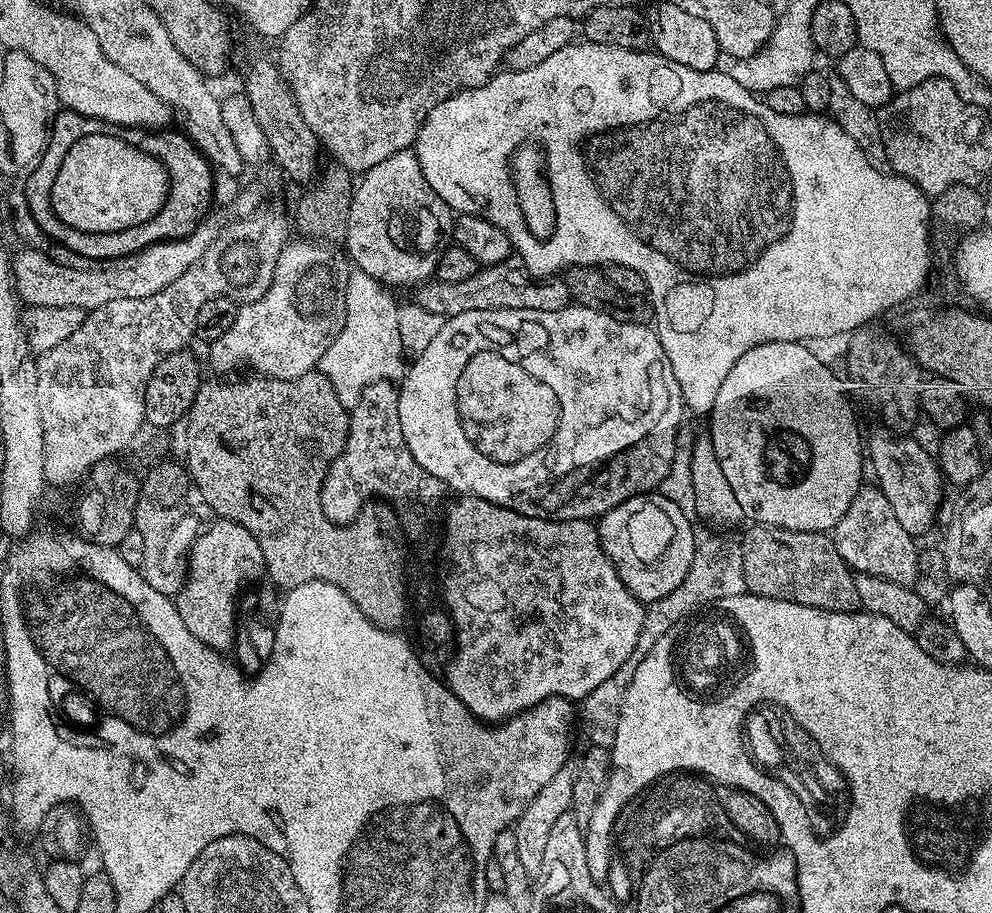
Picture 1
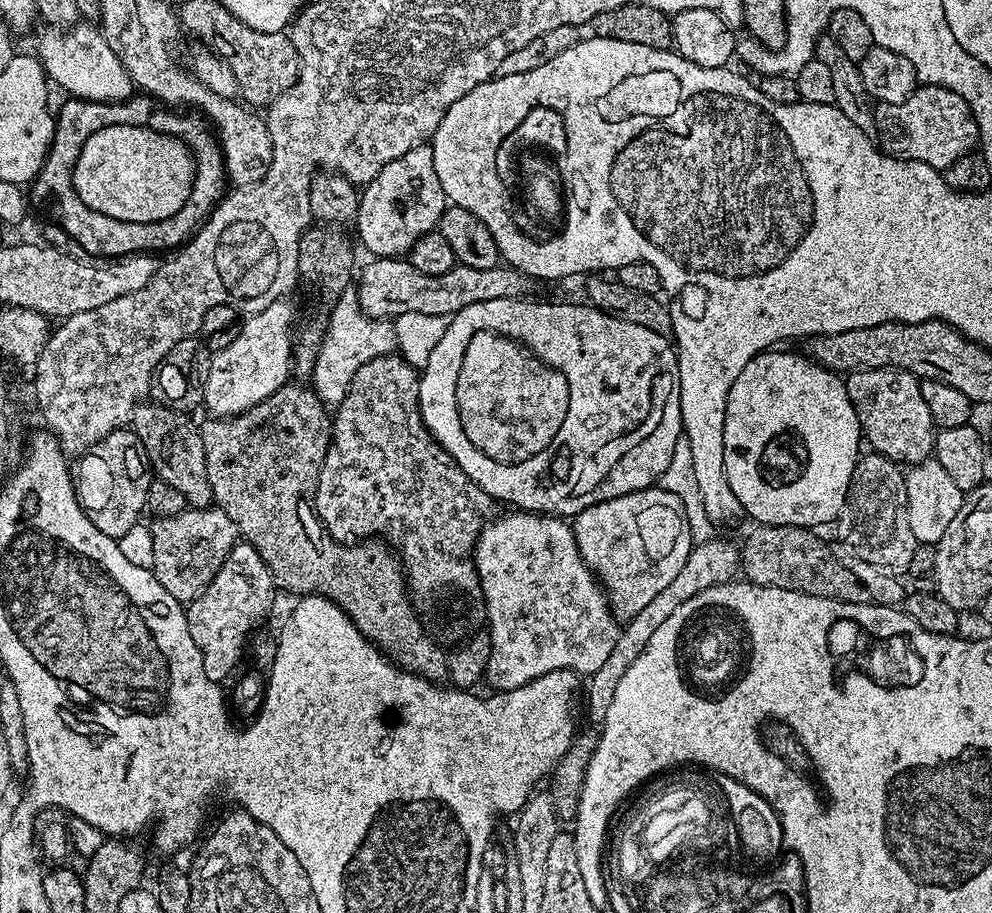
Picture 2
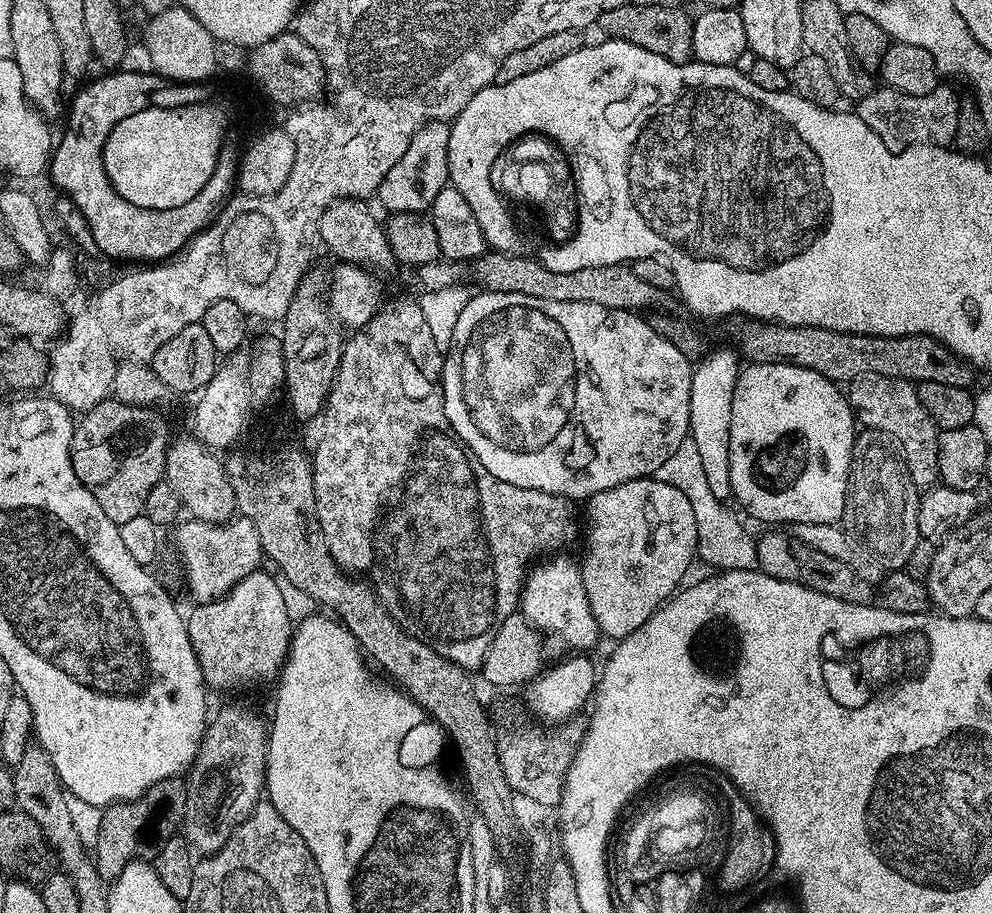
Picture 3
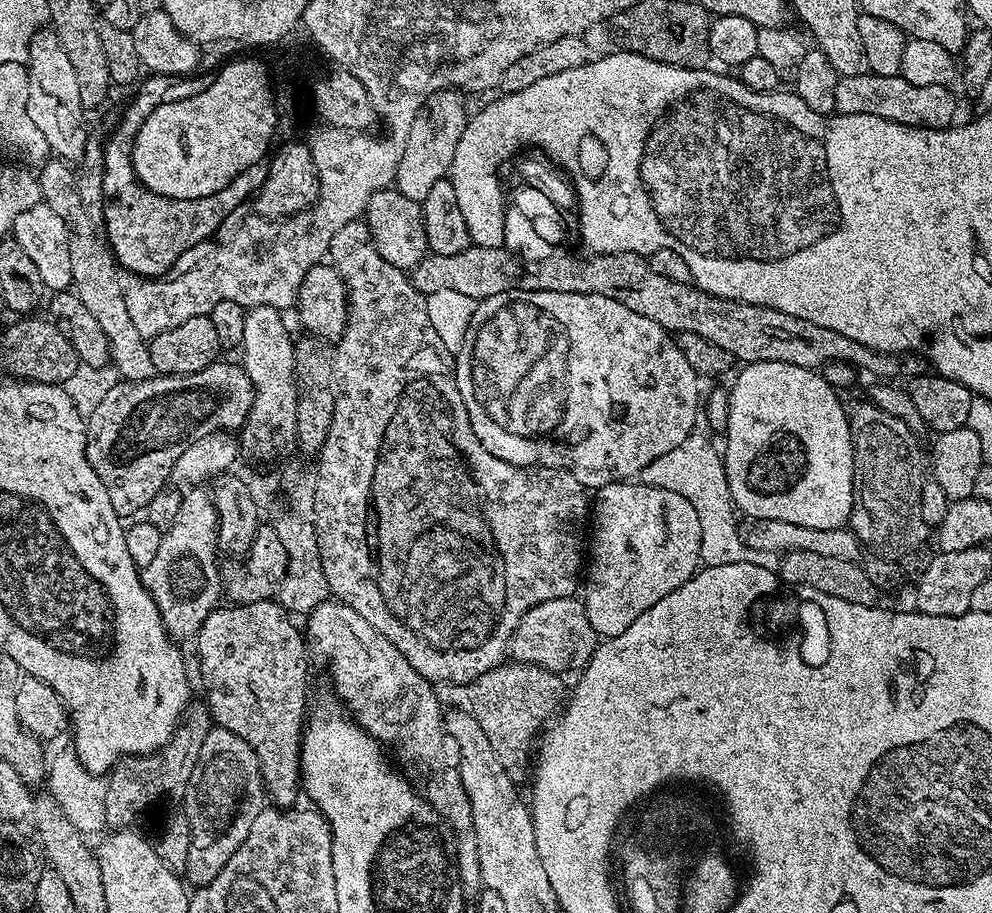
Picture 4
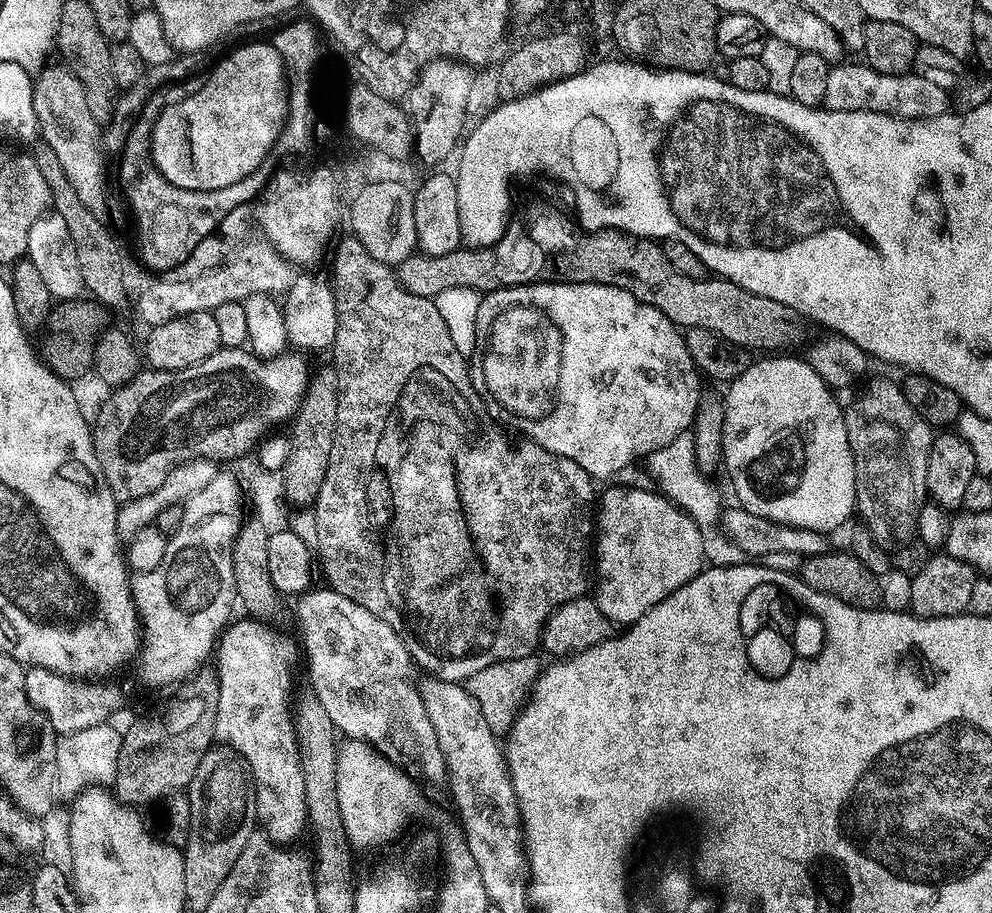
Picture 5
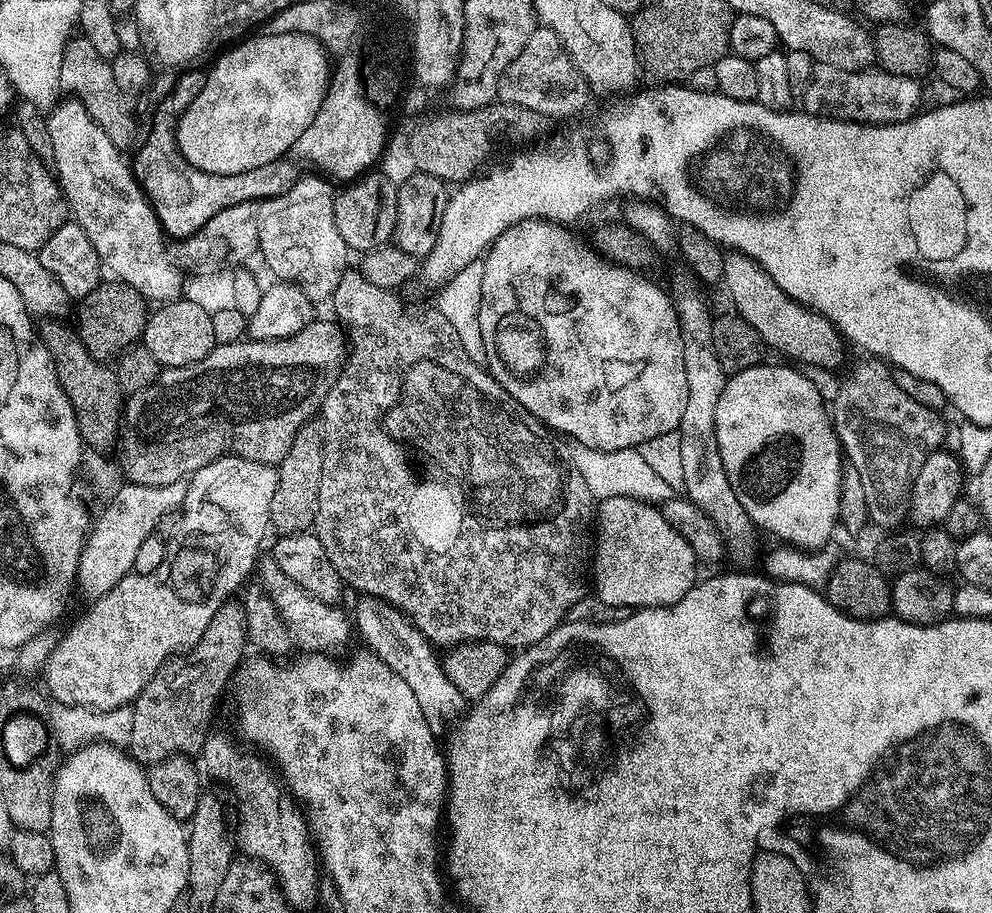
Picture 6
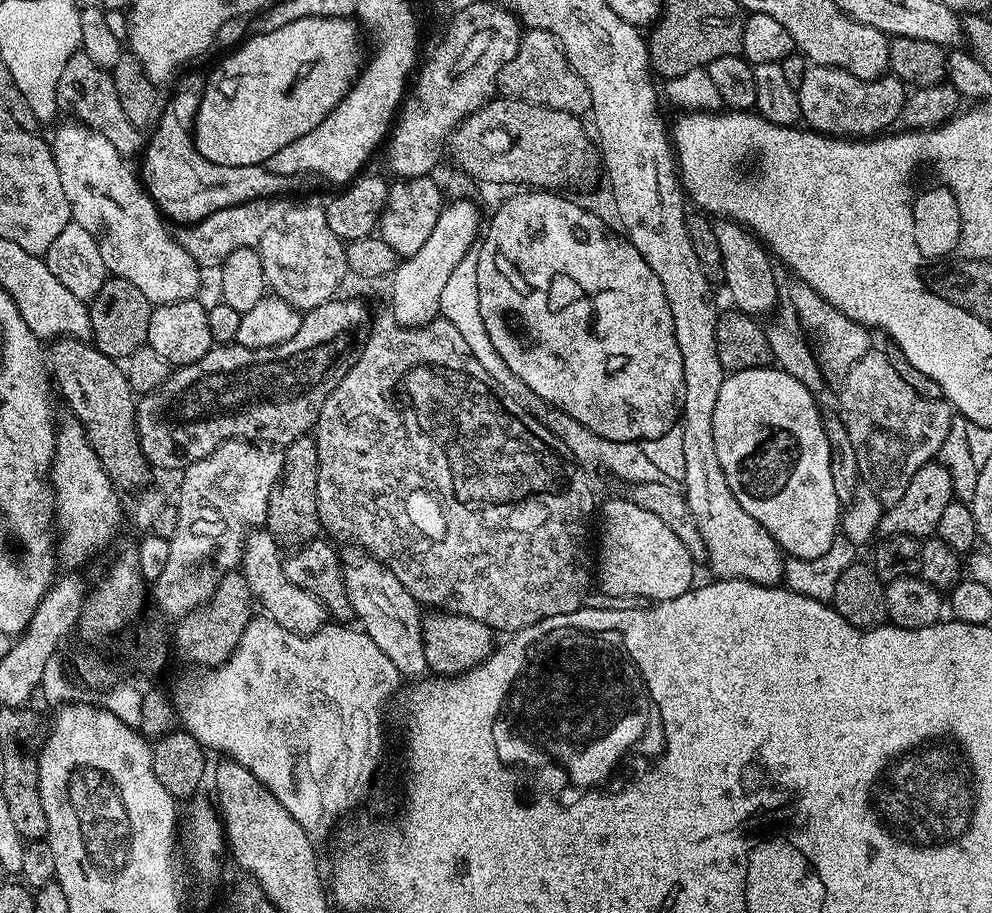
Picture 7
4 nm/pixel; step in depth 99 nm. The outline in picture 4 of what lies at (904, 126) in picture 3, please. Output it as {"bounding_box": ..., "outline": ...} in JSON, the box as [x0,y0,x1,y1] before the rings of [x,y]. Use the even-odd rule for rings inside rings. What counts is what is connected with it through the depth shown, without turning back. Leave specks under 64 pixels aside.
{"bounding_box":[834,71,957,128],"outline":[[[867,71],[853,76],[840,76],[834,90],[834,106],[839,115],[874,114],[921,128],[946,128],[957,119],[956,96],[947,84],[942,86],[914,86],[901,76],[879,76]]]}

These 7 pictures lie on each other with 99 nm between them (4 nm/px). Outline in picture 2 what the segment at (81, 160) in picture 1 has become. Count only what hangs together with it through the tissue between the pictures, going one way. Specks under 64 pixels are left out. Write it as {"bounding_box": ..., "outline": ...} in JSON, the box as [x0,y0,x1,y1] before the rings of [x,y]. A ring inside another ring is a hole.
{"bounding_box":[76,125,194,219],"outline":[[[126,125],[124,128],[108,128],[88,140],[82,150],[83,166],[76,170],[77,188],[84,200],[97,205],[98,210],[112,213],[113,218],[155,219],[167,216],[174,208],[179,208],[182,196],[189,195],[194,175],[192,149],[179,136],[168,136],[164,132],[142,125]]]}

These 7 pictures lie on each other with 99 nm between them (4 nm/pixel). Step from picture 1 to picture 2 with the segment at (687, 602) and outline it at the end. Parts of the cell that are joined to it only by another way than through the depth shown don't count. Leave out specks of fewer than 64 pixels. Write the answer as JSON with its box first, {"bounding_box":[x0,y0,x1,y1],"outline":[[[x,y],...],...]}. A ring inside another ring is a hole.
{"bounding_box":[586,538,741,726],"outline":[[[713,538],[693,547],[692,552],[686,558],[686,563],[682,565],[682,570],[678,570],[678,574],[670,581],[670,586],[664,587],[647,606],[638,610],[638,614],[634,614],[632,620],[627,621],[621,627],[618,642],[614,642],[614,650],[610,650],[606,662],[602,662],[602,666],[598,666],[598,670],[594,670],[591,676],[587,677],[586,692],[588,688],[588,720],[590,723],[596,724],[595,726],[603,725],[606,710],[610,710],[610,702],[614,702],[614,690],[618,690],[618,682],[622,682],[622,674],[626,674],[626,670],[630,670],[630,662],[634,662],[634,658],[638,658],[638,654],[642,654],[642,650],[646,650],[646,642],[650,642],[654,630],[658,630],[658,626],[662,626],[662,622],[666,622],[666,618],[670,618],[670,614],[674,614],[674,610],[678,610],[678,606],[682,606],[682,602],[690,602],[690,598],[702,594],[702,590],[710,590],[710,586],[729,584],[731,580],[737,579],[741,568],[741,549],[737,545],[735,548],[728,540]]]}

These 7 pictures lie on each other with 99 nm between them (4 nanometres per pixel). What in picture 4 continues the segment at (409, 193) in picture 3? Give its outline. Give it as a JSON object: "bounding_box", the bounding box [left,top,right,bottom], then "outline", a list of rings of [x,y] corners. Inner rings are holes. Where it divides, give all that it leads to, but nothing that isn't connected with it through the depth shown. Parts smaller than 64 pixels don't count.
{"bounding_box":[394,88,470,202],"outline":[[[443,88],[440,92],[430,94],[418,110],[404,143],[402,162],[398,162],[394,181],[395,188],[406,194],[406,198],[422,202],[426,194],[430,194],[434,182],[449,175],[454,162],[454,150],[458,150],[458,142],[470,119],[470,112],[464,109],[463,98],[465,99],[459,91]]]}

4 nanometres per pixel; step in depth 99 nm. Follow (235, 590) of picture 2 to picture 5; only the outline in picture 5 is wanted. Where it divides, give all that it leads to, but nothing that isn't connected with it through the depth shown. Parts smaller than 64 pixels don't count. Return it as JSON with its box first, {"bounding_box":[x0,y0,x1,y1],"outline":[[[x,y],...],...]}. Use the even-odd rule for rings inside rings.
{"bounding_box":[214,619,308,846],"outline":[[[243,619],[229,623],[220,633],[214,649],[214,667],[220,683],[218,714],[214,722],[215,743],[237,754],[247,765],[248,775],[255,787],[256,819],[259,827],[264,827],[261,828],[263,835],[281,846],[288,846],[303,832],[305,835],[308,822],[306,782],[302,778],[296,731],[292,725],[290,696],[288,700],[288,664],[276,645],[271,629],[261,621]]]}

